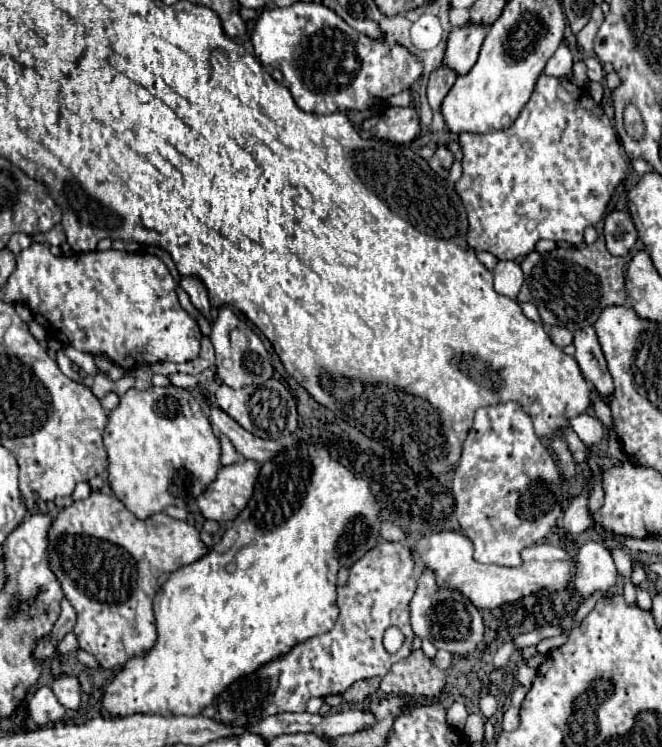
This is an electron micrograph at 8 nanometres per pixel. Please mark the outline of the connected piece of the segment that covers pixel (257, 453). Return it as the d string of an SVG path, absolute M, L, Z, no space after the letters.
M209 405L209 417L211 417L211 423L217 429L217 433L225 435L233 443L237 453L241 453L245 459L261 463L261 461L267 461L269 457L273 457L273 453L277 453L277 449L283 449L277 441L261 439L261 437L245 431L235 419L231 419L217 405Z

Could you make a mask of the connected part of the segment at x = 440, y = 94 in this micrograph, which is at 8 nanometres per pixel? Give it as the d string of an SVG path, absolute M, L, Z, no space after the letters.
M441 65L431 71L429 83L427 83L427 97L429 97L433 111L441 109L441 101L445 99L449 89L453 87L455 79L457 79L457 73L453 69L449 69L447 65Z

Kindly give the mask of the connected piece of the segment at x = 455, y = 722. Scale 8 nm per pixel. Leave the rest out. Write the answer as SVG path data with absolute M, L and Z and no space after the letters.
M453 703L446 712L446 721L448 725L451 725L453 729L459 729L459 731L463 731L463 727L465 727L465 719L467 719L467 709L465 709L465 703Z

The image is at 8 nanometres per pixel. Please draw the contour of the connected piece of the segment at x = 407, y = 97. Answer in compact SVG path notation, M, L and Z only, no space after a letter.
M405 89L405 91L397 93L397 95L393 95L388 99L388 103L390 106L409 107L411 105L411 91Z

